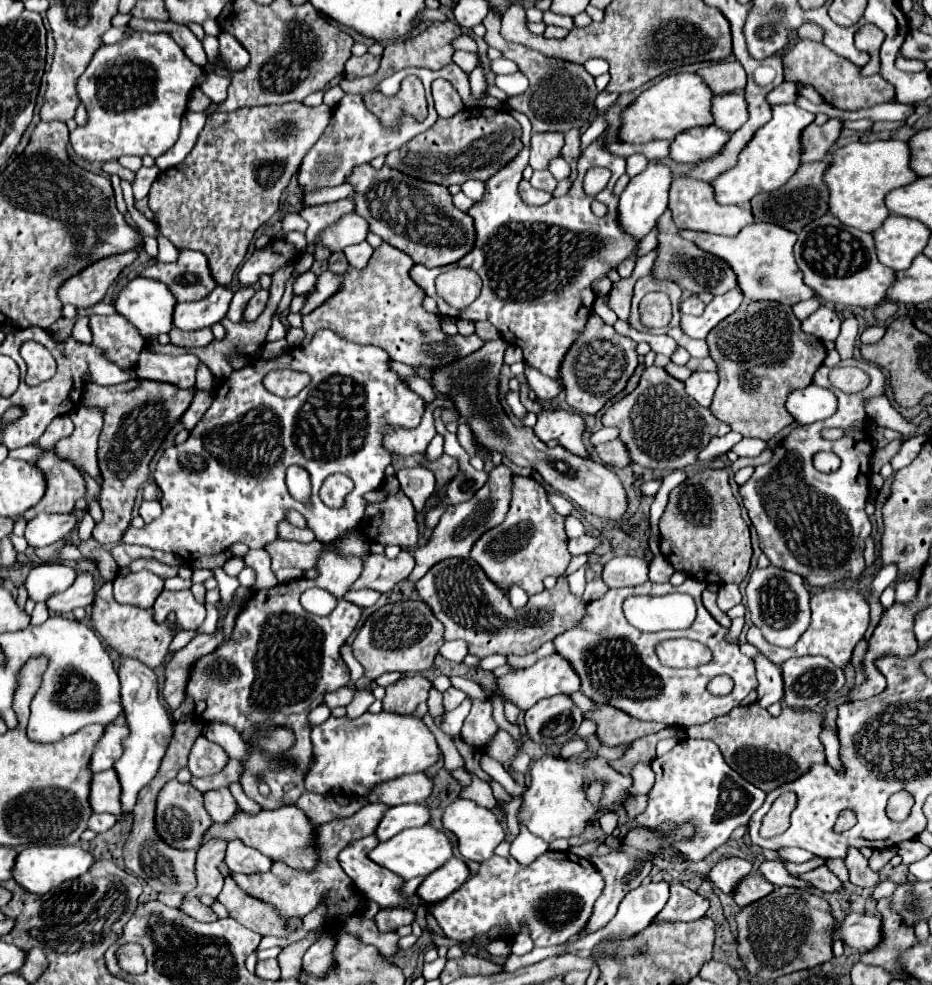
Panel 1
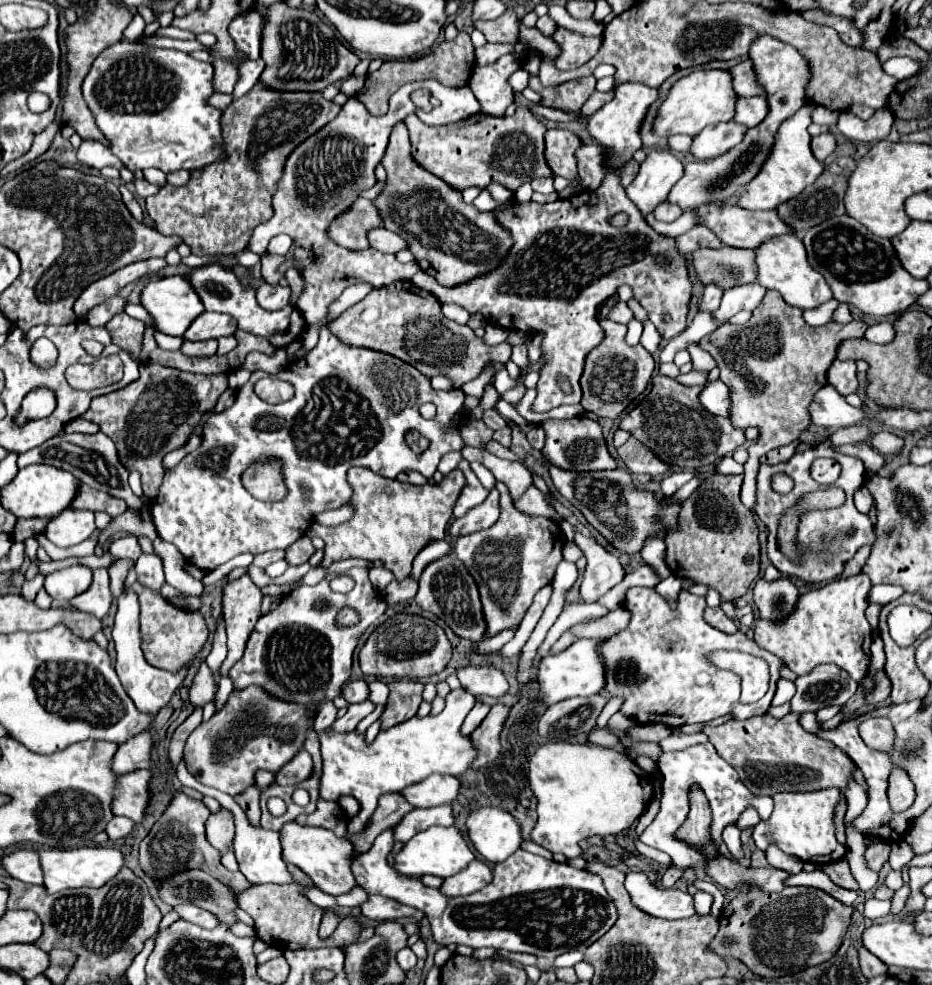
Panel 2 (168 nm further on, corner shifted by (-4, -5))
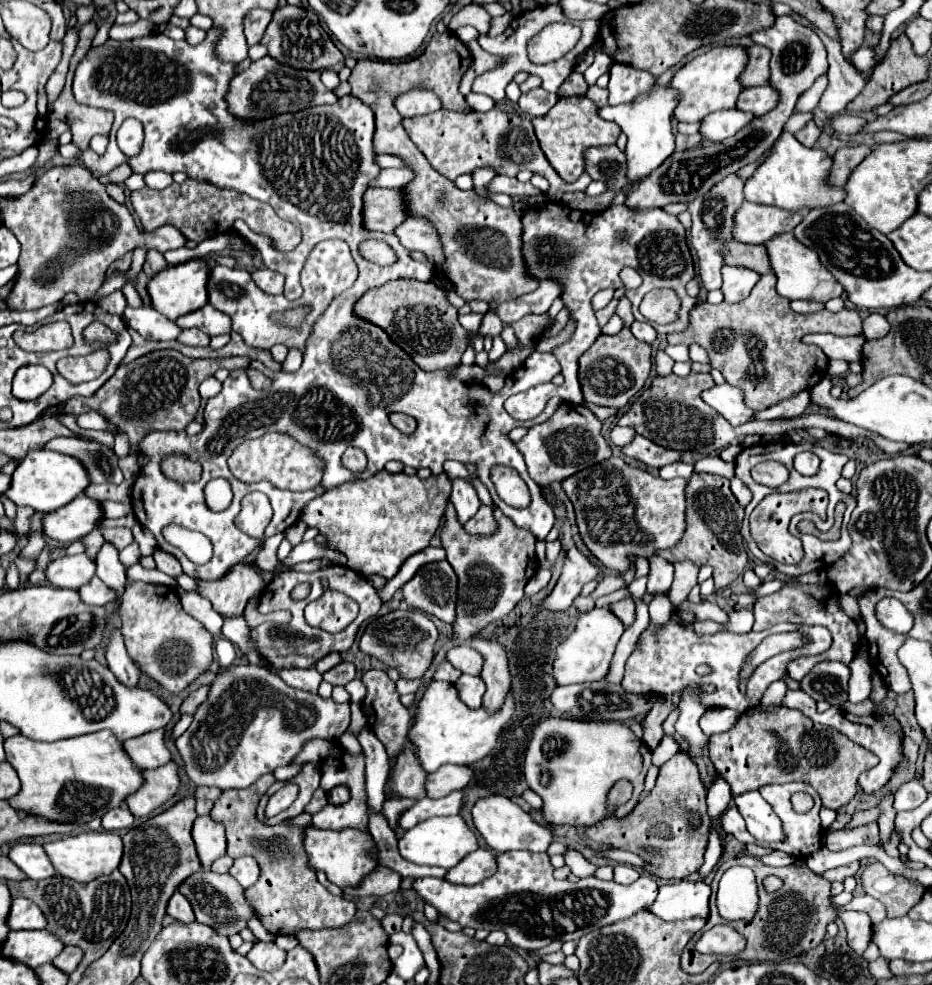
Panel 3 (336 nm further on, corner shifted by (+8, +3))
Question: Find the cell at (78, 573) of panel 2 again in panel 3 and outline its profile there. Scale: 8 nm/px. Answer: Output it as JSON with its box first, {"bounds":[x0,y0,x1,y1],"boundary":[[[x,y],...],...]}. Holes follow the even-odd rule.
{"bounds":[46,554,96,590],"boundary":[[[86,554],[62,556],[48,564],[46,580],[56,588],[78,590],[94,576],[94,572],[96,572],[96,564]]]}

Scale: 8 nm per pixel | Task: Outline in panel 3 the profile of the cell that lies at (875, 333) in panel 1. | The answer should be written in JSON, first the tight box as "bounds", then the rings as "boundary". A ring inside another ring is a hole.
{"bounds":[862,314,890,340],"boundary":[[[868,314],[862,320],[862,326],[864,326],[864,336],[868,340],[884,338],[890,332],[890,324],[888,324],[888,320],[886,320],[884,314]]]}

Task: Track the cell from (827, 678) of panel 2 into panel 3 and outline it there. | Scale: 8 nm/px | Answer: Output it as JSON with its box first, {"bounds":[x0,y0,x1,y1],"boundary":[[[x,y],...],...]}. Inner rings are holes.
{"bounds":[800,660,850,706],"boundary":[[[824,660],[800,680],[800,690],[814,700],[826,700],[832,706],[838,706],[846,700],[848,676],[850,670],[846,664]]]}

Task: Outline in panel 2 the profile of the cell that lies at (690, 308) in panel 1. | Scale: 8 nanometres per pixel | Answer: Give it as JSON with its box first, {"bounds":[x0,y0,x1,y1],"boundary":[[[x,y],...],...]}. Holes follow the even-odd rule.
{"bounds":[700,284,722,312],"boundary":[[[706,284],[704,288],[704,296],[702,296],[702,306],[700,310],[708,310],[708,312],[716,312],[722,300],[722,288],[718,284]]]}

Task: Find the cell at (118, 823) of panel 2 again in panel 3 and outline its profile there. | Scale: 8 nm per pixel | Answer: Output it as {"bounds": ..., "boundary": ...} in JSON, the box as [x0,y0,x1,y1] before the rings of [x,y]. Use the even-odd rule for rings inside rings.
{"bounds":[102,806,134,832],"boundary":[[[118,806],[108,810],[102,816],[102,828],[108,832],[116,832],[116,830],[124,830],[134,822],[134,816],[130,814],[130,810],[126,806]]]}

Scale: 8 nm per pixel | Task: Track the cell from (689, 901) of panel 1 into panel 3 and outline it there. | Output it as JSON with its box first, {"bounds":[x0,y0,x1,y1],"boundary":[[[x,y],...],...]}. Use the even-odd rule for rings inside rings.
{"bounds":[698,828,722,880],"boundary":[[[712,828],[710,844],[708,844],[706,854],[704,854],[704,864],[702,864],[700,870],[698,870],[700,880],[706,880],[706,876],[714,870],[714,866],[716,866],[718,860],[720,860],[720,854],[722,854],[722,842],[720,842],[720,838],[718,838],[718,832]]]}

